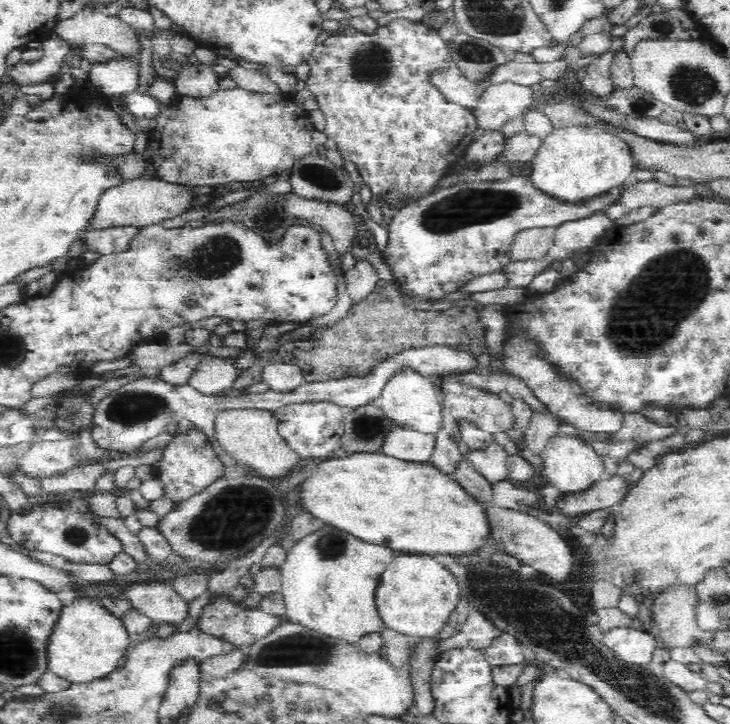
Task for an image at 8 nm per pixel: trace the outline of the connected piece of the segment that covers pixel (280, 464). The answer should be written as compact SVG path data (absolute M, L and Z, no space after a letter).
M240 409L220 411L215 420L215 438L221 447L238 463L247 466L253 474L268 478L271 480L280 480L290 476L294 466L298 466L301 456L294 452L293 448L280 436L278 432L279 420L270 411L258 409Z

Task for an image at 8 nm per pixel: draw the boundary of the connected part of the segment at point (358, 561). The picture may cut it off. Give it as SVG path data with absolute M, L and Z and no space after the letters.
M326 524L314 534L303 536L287 550L287 559L279 566L287 619L352 643L356 643L364 634L382 632L385 626L376 612L374 592L381 574L396 555L391 548L384 548L384 546L356 538L350 532L344 532L342 528L336 528L332 524Z

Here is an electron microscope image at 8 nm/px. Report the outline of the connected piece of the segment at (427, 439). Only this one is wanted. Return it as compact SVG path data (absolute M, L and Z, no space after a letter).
M396 426L384 439L380 452L412 463L430 463L436 443L437 433L423 433L412 427Z

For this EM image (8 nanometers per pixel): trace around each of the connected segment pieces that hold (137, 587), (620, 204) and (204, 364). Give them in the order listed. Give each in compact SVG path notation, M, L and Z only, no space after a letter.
M158 581L142 584L134 582L119 593L130 602L132 609L152 621L182 627L189 624L188 602L178 595L173 585Z
M656 180L642 182L638 183L637 187L634 187L632 191L626 191L625 194L622 195L622 198L618 200L617 203L614 203L612 207L608 207L604 211L604 217L606 217L608 221L612 221L612 224L616 226L616 220L624 218L626 214L630 214L632 210L636 210L636 208L640 208L640 206L657 206L661 208L679 202L690 202L691 200L700 198L712 199L709 196L700 195L698 190L695 190L693 187L668 186L668 184Z
M200 358L189 386L205 395L214 395L232 389L234 382L246 371L234 358Z

